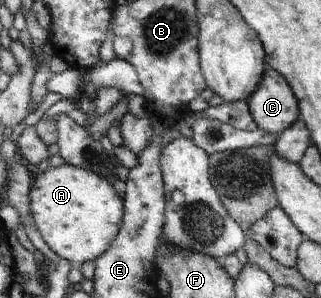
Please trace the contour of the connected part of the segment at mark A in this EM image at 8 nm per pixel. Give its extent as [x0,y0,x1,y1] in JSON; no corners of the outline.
[29,163,124,267]

